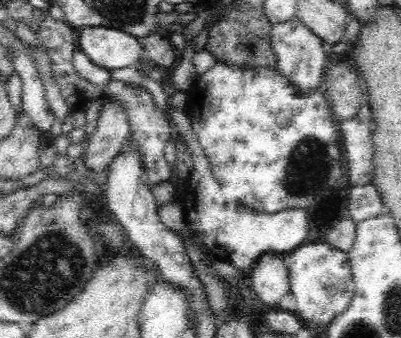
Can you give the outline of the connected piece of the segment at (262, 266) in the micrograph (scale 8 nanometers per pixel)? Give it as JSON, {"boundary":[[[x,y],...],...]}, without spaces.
{"boundary":[[[263,254],[253,266],[251,298],[263,300],[267,306],[277,306],[287,292],[291,292],[291,282],[285,254]]]}

